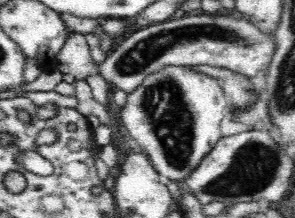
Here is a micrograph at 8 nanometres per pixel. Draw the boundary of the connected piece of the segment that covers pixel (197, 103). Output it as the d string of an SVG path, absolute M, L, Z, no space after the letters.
M166 66L164 70L150 74L129 93L127 107L117 110L128 133L148 153L156 170L177 183L190 178L223 138L220 122L227 118L230 107L230 99L216 78L197 72L190 74L190 71L187 66Z

